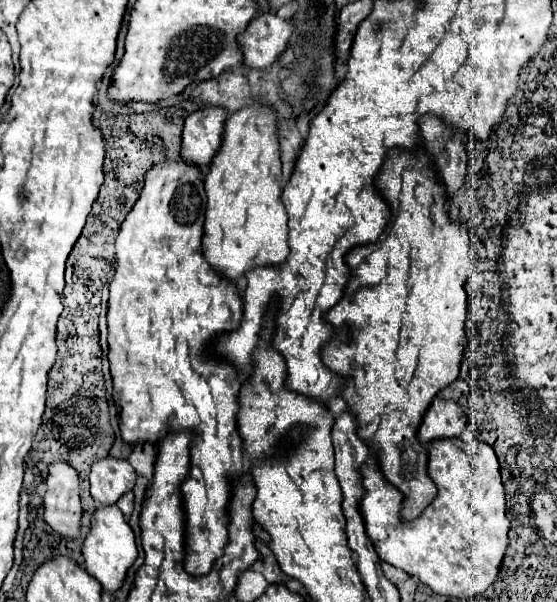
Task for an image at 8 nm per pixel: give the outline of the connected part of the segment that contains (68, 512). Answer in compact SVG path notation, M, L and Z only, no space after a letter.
M52 463L46 477L44 521L62 537L80 537L82 501L78 493L78 473L68 463Z

